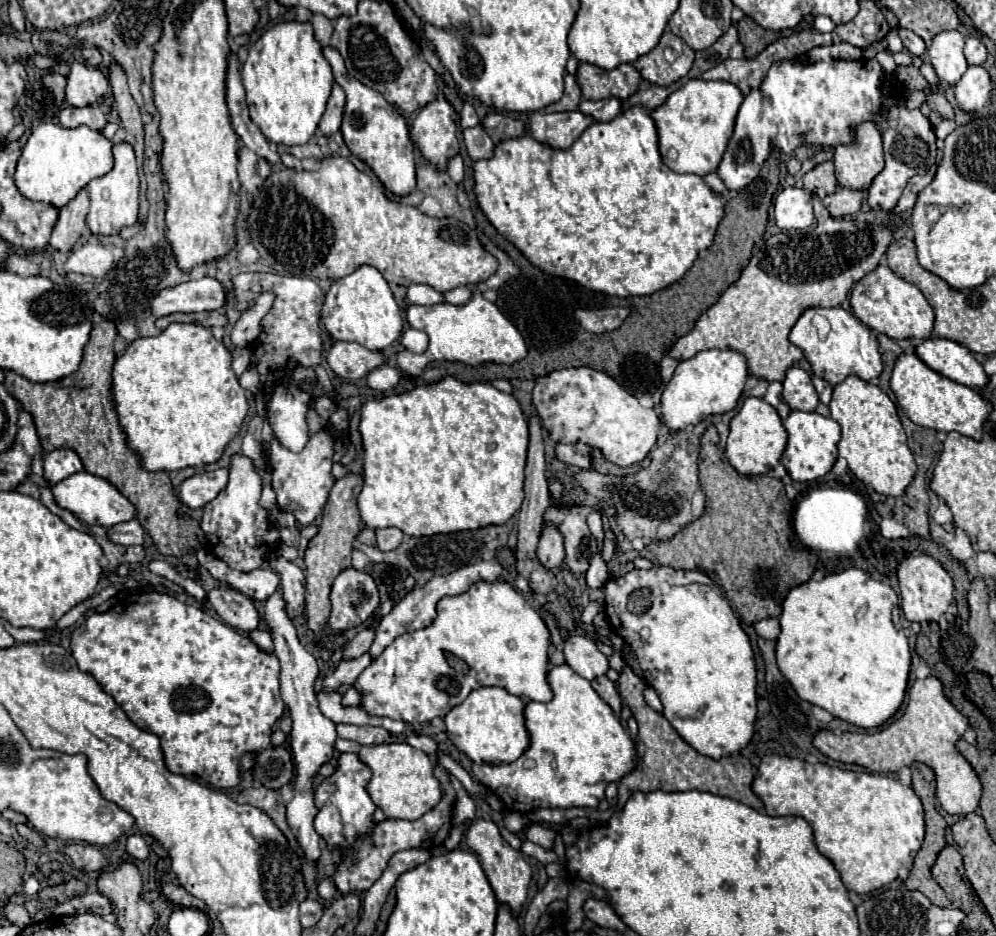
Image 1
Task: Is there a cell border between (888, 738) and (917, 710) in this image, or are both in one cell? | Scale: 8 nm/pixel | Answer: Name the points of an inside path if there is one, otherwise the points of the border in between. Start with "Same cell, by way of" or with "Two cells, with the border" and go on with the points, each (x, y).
Same cell, by way of (900, 724)

